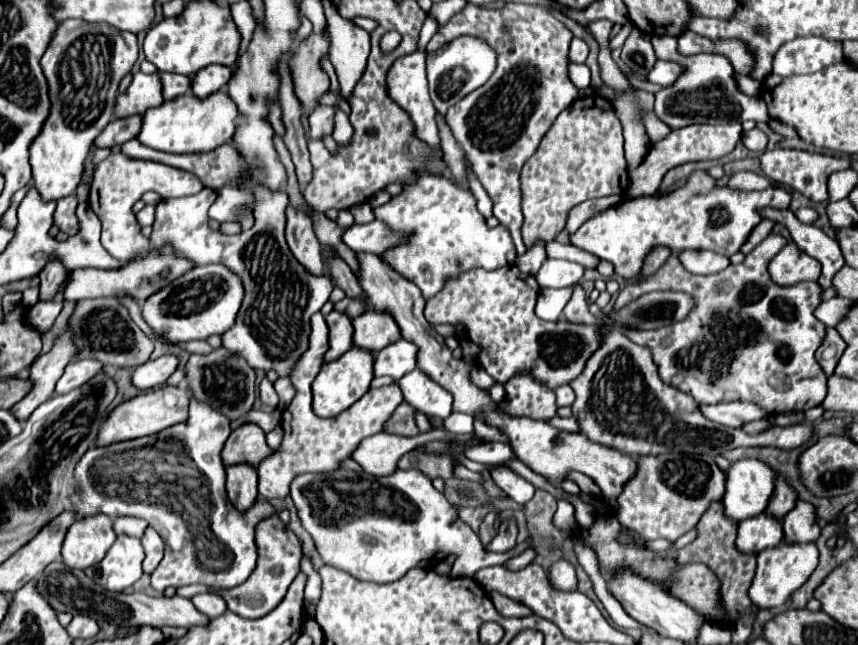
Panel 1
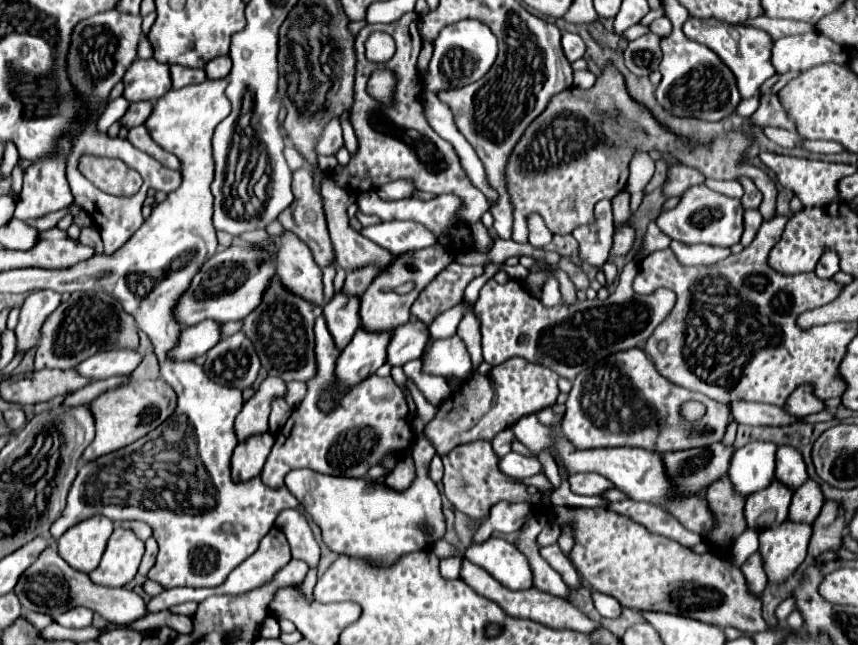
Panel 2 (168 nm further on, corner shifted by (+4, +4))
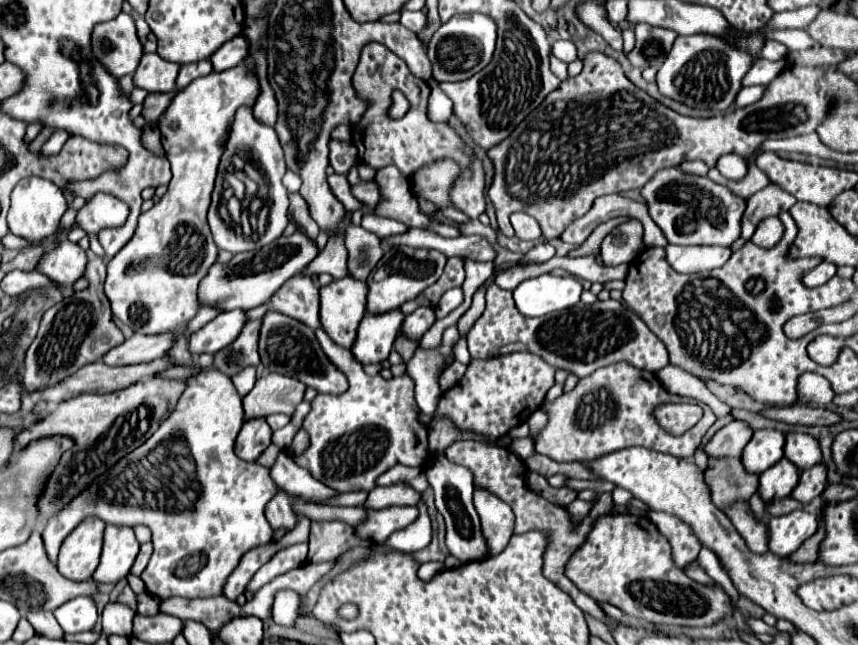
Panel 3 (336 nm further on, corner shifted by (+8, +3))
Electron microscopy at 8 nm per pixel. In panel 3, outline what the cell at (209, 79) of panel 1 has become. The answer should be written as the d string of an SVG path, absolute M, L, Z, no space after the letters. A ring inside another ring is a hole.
M239 33L233 39L229 39L227 43L223 43L223 47L219 47L211 55L211 63L213 63L215 71L225 71L225 69L239 65L241 59L245 59L247 55L249 55L249 41L245 39L243 33Z

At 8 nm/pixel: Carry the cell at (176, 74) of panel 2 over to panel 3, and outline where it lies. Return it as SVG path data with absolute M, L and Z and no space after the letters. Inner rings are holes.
M203 59L203 61L197 61L197 63L181 65L179 77L177 77L177 89L185 89L193 79L203 77L203 75L209 75L211 71L213 71L213 65L211 65L209 59Z

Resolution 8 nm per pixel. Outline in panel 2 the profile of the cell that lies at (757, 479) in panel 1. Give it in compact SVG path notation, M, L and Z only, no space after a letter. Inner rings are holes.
M751 442L733 454L727 476L735 494L747 498L773 482L775 450L771 442Z

